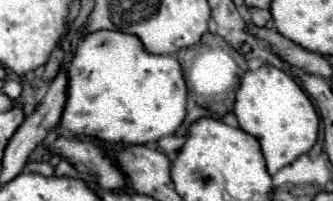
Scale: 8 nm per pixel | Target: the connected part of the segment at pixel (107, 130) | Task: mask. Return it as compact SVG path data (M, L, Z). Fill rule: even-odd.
M96 30L88 34L76 48L72 62L66 68L66 104L60 118L60 128L72 134L92 136L116 144L148 144L162 136L174 134L186 116L186 82L176 56L150 54L138 36L118 30Z

